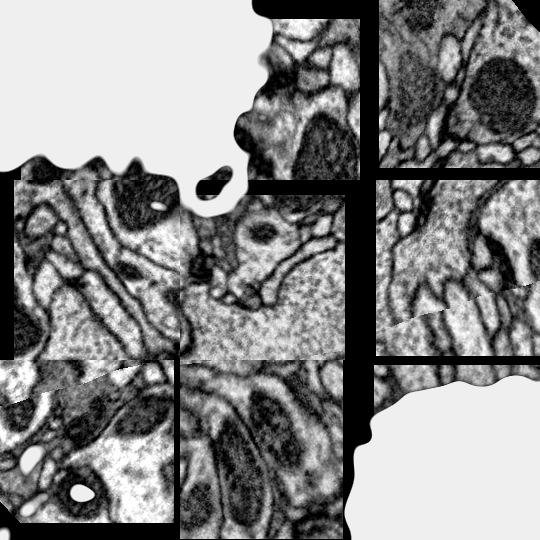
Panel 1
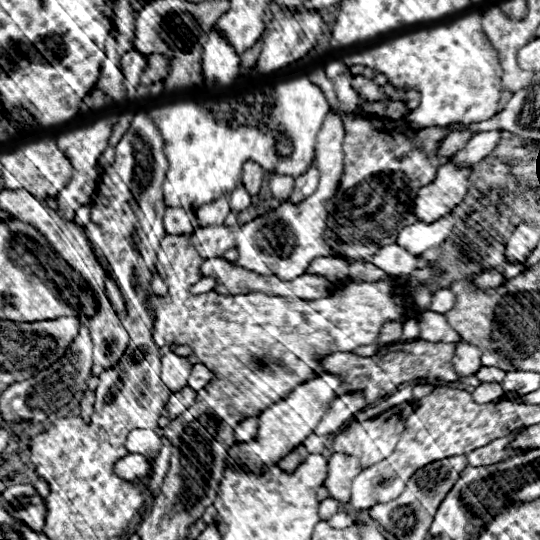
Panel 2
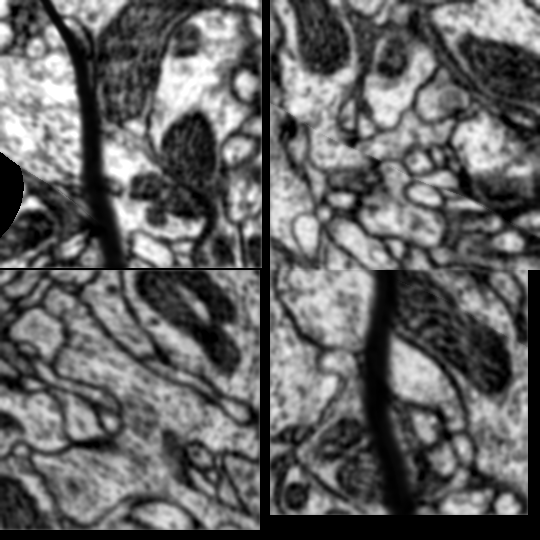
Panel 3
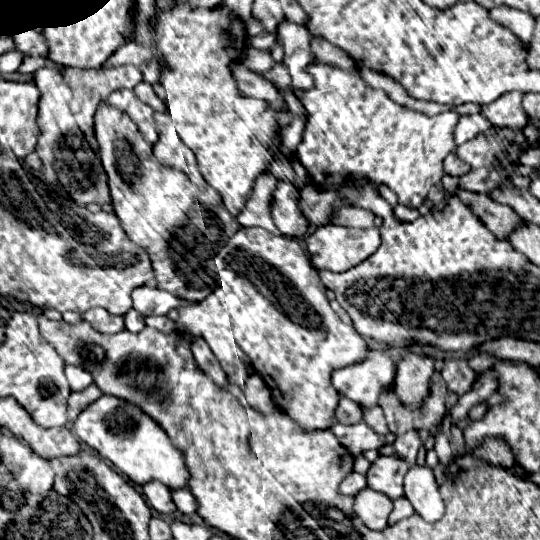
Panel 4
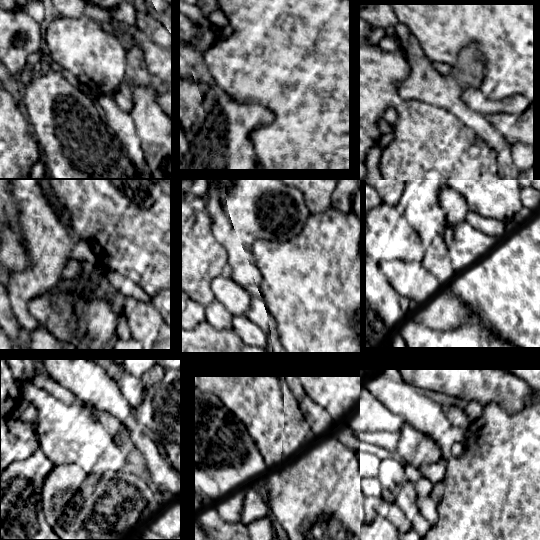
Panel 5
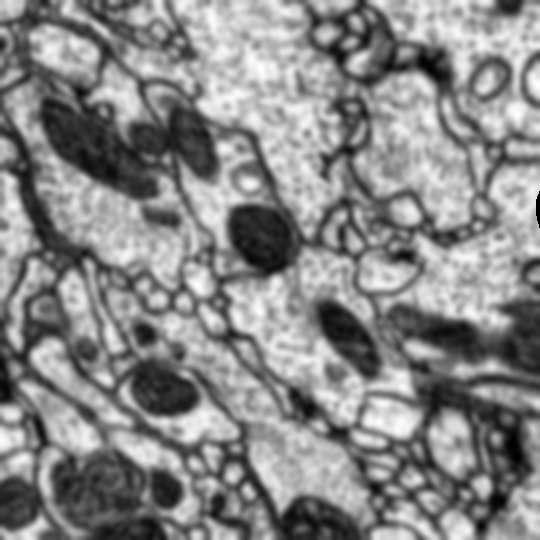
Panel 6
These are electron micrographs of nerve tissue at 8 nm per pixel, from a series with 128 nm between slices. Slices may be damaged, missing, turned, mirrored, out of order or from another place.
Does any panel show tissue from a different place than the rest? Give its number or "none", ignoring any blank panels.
none

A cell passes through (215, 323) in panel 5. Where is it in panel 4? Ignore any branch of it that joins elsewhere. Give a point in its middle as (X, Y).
(134, 322)

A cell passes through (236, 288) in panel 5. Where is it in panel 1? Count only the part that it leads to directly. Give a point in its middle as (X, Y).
(337, 380)

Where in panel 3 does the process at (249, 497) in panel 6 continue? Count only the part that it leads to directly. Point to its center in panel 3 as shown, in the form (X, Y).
(507, 506)

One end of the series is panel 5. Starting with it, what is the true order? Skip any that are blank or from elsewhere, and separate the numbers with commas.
5, 6, 4, 3, 2, 1

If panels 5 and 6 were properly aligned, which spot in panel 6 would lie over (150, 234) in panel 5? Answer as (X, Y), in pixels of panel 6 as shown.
(142, 221)

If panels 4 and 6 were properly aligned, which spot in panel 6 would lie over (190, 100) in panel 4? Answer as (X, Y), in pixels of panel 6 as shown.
(232, 95)

